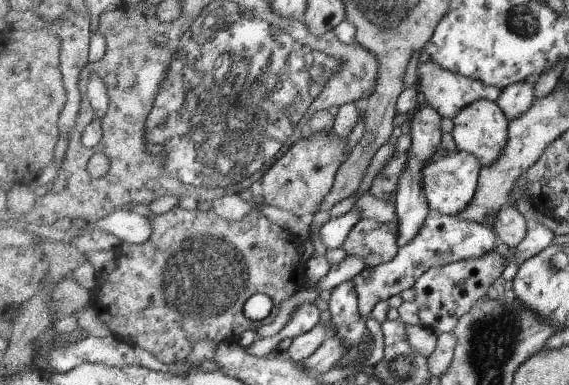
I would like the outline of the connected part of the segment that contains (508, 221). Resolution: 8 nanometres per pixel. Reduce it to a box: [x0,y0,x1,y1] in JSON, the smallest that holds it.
[491,204,526,248]

